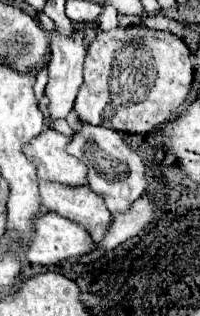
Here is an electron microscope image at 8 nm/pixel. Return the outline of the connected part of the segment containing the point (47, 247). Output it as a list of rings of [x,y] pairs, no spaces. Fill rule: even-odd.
[[[46,212],[38,218],[34,240],[26,248],[26,260],[32,264],[58,264],[92,252],[90,232],[64,216]]]

